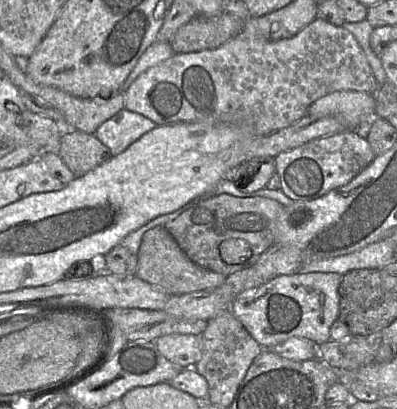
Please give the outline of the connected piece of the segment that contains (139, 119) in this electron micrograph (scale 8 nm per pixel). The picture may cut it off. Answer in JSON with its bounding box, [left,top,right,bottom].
[94,108,157,156]

